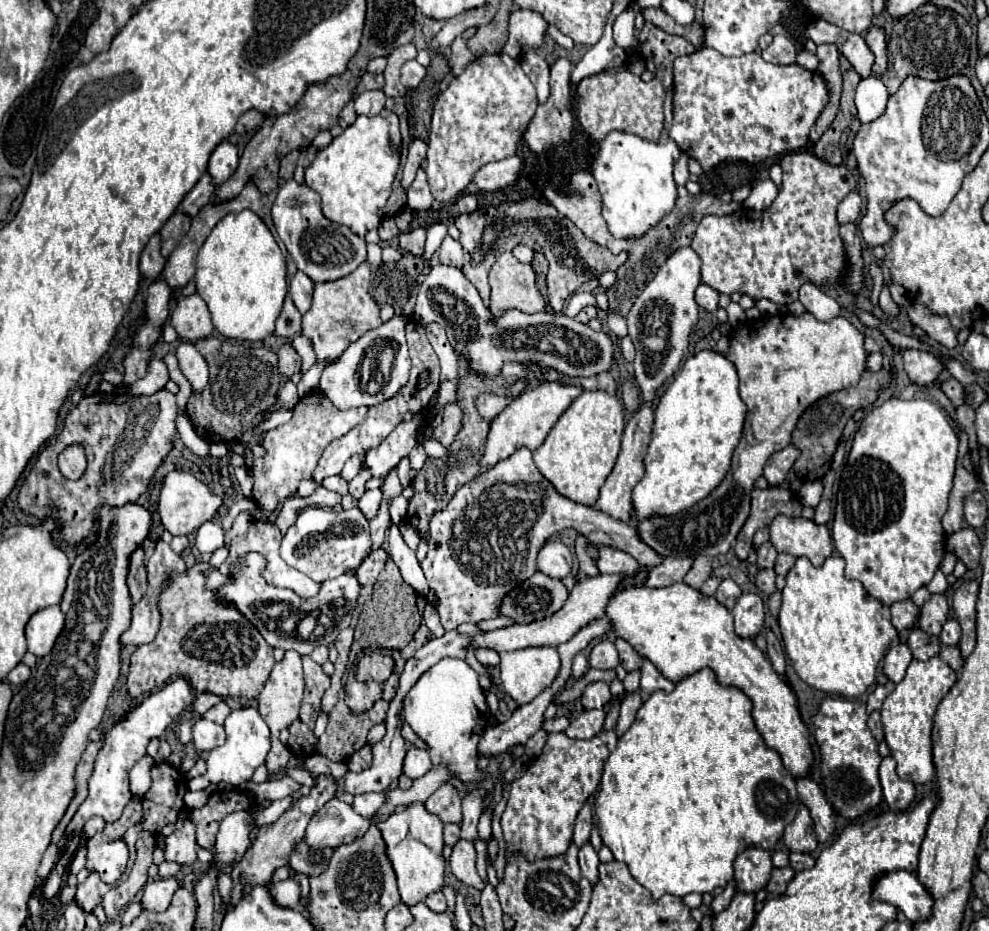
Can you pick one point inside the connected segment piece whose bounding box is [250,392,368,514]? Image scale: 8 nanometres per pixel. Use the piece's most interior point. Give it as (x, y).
(294, 449)

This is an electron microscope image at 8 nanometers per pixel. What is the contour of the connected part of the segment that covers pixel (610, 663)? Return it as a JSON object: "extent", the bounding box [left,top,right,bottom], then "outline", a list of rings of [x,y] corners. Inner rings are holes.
{"extent":[590,640,620,670],"outline":[[[604,640],[594,644],[592,652],[590,652],[590,666],[592,668],[600,668],[600,670],[614,670],[620,664],[618,660],[618,652],[612,644],[612,640]]]}

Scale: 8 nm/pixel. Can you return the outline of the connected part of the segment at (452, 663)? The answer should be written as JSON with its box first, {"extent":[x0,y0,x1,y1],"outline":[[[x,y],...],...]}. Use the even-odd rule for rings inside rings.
{"extent":[404,658,490,782],"outline":[[[442,658],[424,672],[404,698],[404,718],[430,746],[434,764],[446,764],[462,782],[476,782],[486,776],[478,768],[478,740],[486,728],[490,712],[478,684],[478,672],[472,670],[466,660]]]}

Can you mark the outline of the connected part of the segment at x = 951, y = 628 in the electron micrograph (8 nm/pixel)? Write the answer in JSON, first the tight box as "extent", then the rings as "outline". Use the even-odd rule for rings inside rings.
{"extent":[940,618,960,646],"outline":[[[954,618],[946,620],[944,630],[940,634],[940,642],[948,644],[948,646],[958,646],[958,642],[960,642],[960,626],[958,626],[958,622]]]}

